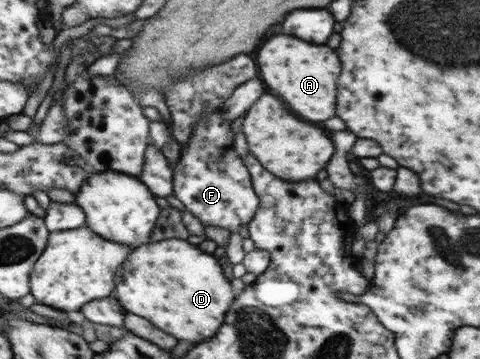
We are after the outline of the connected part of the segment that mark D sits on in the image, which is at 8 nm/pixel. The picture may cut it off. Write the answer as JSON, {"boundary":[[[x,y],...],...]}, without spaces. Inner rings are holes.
{"boundary":[[[173,238],[135,248],[115,276],[115,284],[117,298],[129,314],[137,314],[173,338],[187,342],[215,336],[233,302],[231,286],[215,258],[185,240]]]}

